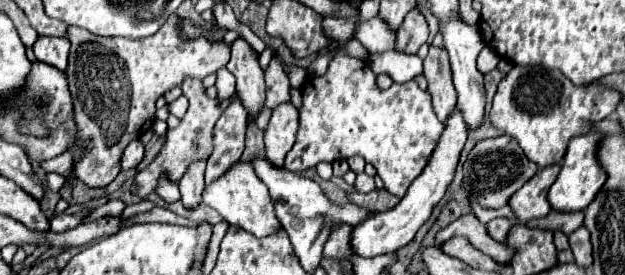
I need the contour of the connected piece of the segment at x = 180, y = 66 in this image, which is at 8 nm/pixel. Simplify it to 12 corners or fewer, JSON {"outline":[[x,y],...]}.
{"outline":[[180,16],[128,40],[68,28],[68,84],[86,154],[106,186],[156,100],[230,60],[182,38]]}

